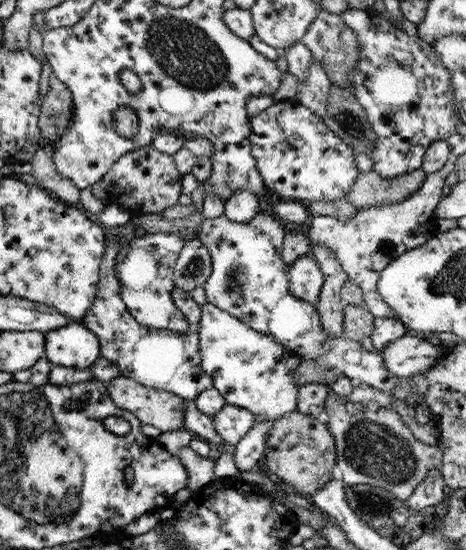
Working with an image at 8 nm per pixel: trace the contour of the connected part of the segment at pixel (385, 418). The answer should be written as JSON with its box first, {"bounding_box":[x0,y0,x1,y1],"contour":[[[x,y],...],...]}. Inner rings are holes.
{"bounding_box":[321,385,443,501],"contour":[[[324,385],[327,395],[324,401],[324,411],[321,416],[324,424],[329,428],[329,432],[334,440],[334,453],[336,454],[335,464],[338,465],[342,480],[347,486],[350,485],[370,485],[380,487],[390,491],[396,499],[406,501],[416,485],[426,477],[428,471],[439,469],[442,463],[443,450],[440,445],[431,446],[430,444],[418,441],[408,429],[406,423],[400,420],[398,412],[394,410],[396,399],[391,393],[377,391],[373,387],[366,385],[353,386],[349,397],[335,395],[329,385]],[[349,401],[360,402],[364,406],[364,411],[360,415],[350,415],[345,409],[345,403]]]}

